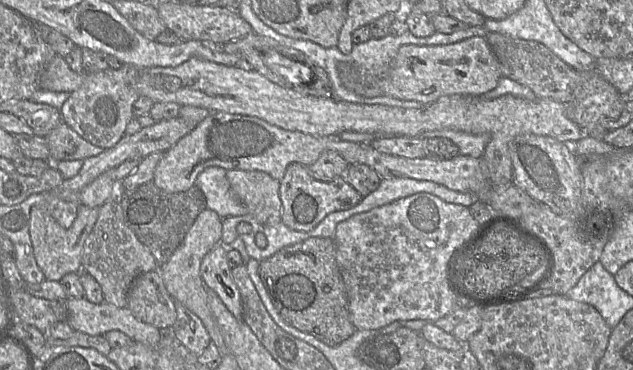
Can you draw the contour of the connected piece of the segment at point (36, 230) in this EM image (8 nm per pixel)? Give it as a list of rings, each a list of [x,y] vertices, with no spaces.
[[[80,205],[77,216],[69,228],[61,227],[45,207],[34,206],[30,212],[29,233],[34,256],[46,280],[60,281],[69,273],[79,273],[82,269],[83,248],[97,218],[99,208]]]

